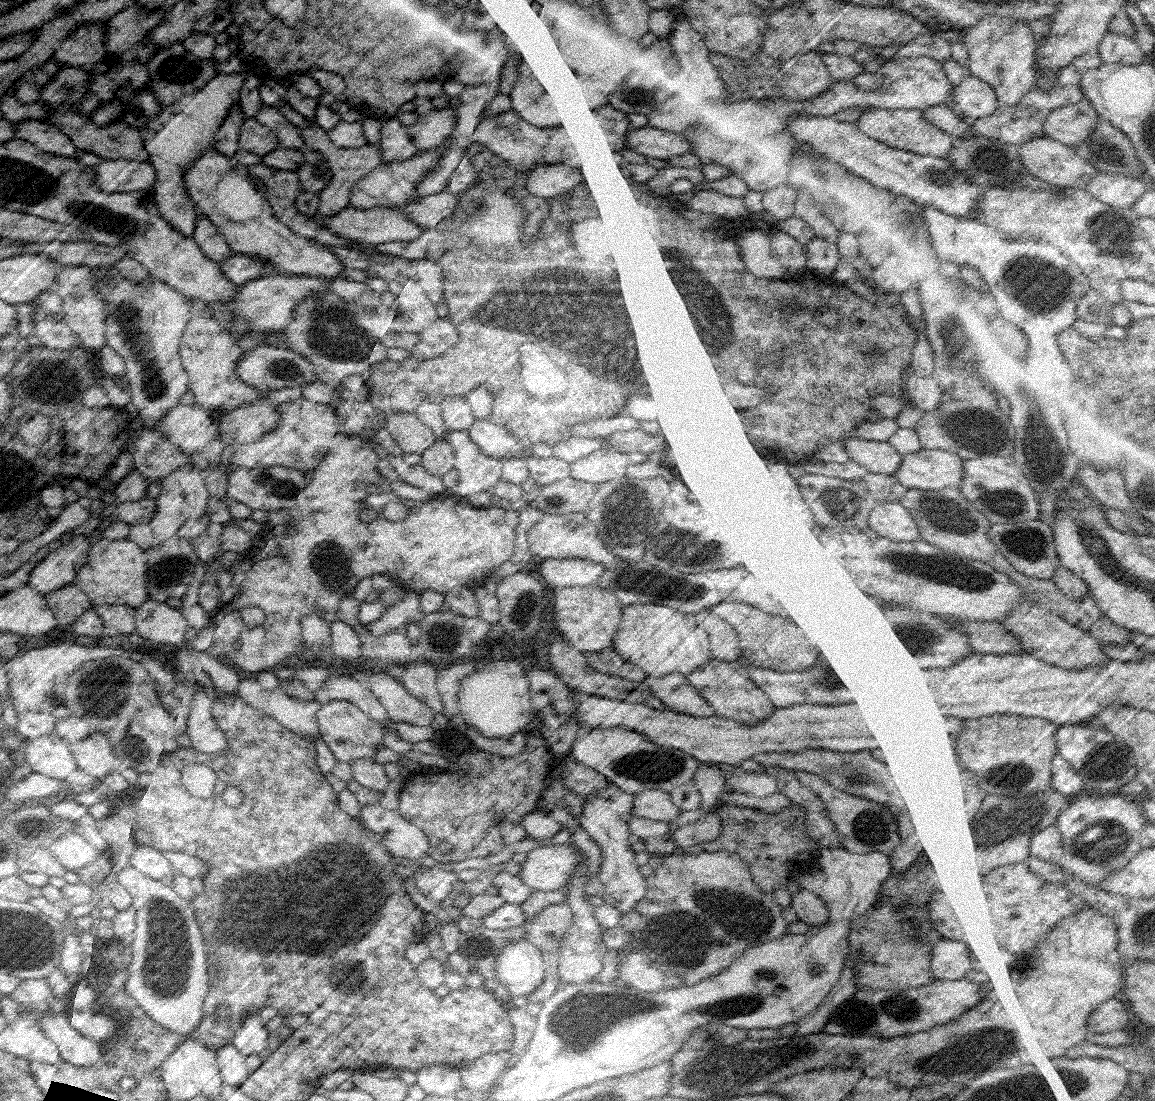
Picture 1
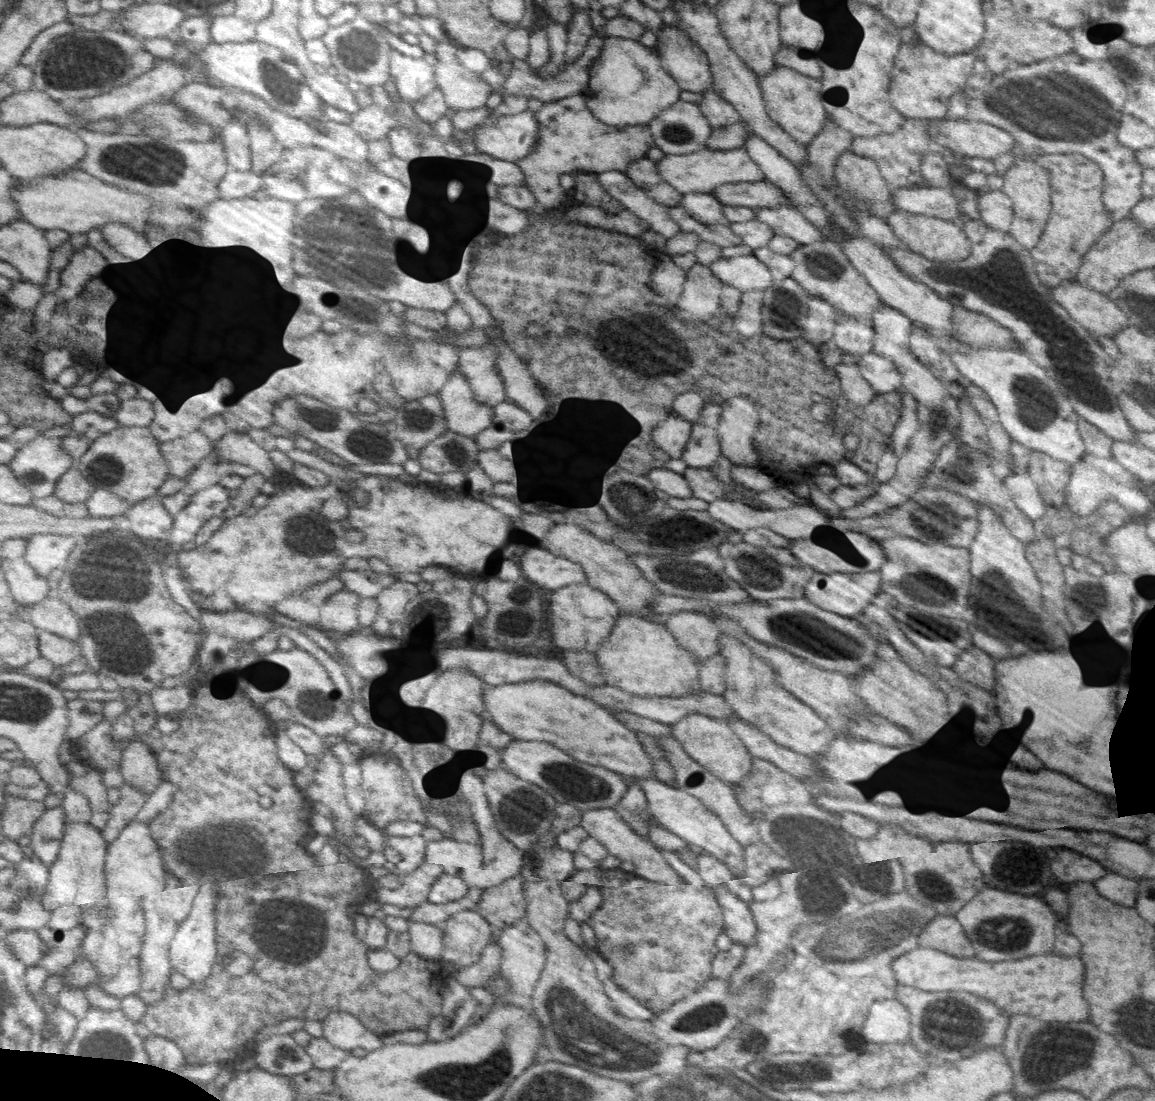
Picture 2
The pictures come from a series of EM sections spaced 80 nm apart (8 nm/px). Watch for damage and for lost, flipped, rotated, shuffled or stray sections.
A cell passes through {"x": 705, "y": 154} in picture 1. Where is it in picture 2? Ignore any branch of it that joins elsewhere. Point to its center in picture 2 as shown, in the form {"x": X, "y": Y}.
{"x": 787, "y": 221}

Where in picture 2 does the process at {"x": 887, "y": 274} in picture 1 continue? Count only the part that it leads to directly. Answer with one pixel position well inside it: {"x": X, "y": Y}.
{"x": 881, "y": 372}

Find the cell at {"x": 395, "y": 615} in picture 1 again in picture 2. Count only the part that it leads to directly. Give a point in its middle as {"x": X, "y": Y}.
{"x": 393, "y": 602}

